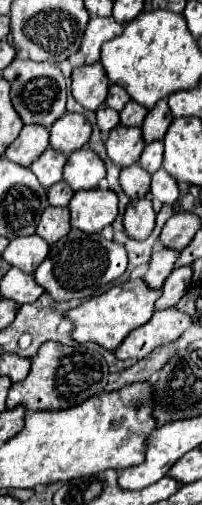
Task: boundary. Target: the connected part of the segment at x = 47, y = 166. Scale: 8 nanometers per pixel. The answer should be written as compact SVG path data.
M48 147L32 165L32 173L38 177L38 181L48 189L54 183L58 183L62 179L62 167L66 163L66 155L60 151L54 151L52 147Z

